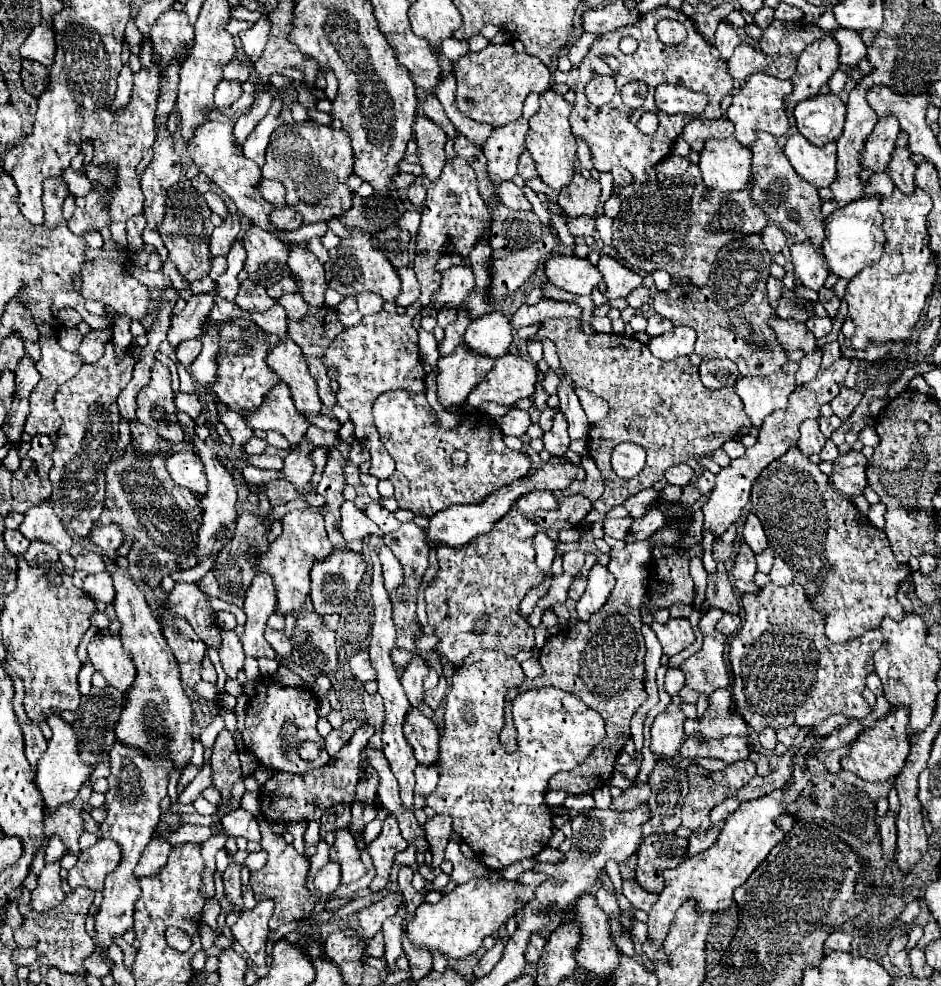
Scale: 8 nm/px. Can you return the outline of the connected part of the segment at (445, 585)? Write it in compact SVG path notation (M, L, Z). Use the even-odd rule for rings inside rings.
M512 509L506 516L500 519L494 526L494 528L488 533L488 536L478 536L478 538L474 538L474 540L470 540L470 544L466 544L466 546L462 546L462 548L446 548L446 546L440 546L438 548L438 552L436 552L436 556L438 556L438 562L440 562L440 570L438 570L438 574L436 574L436 578L428 584L428 588L426 588L426 608L428 608L428 622L436 628L436 636L440 638L440 642L438 642L438 652L442 654L442 656L446 656L454 666L458 666L458 664L462 664L462 660L468 656L468 654L472 654L474 650L500 650L500 652L504 652L506 656L516 656L520 650L532 650L534 648L534 630L532 630L532 626L530 626L530 622L520 614L520 602L522 602L522 598L526 596L526 592L530 590L530 588L536 588L538 584L542 584L544 582L544 578L546 578L546 574L538 568L538 564L536 564L536 560L534 560L534 556L536 556L536 552L534 552L534 536L538 531L538 525L532 523L530 520L524 520L522 515L515 514L516 509Z

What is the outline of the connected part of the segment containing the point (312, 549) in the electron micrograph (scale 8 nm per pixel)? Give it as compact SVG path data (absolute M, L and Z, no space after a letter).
M306 508L306 510L292 510L282 518L282 534L270 544L270 550L262 554L262 558L256 564L258 572L270 572L276 586L276 600L278 600L278 612L298 612L298 608L304 606L308 592L310 592L310 570L314 566L314 560L320 562L332 554L332 544L326 536L324 528L324 516L318 512L318 508Z

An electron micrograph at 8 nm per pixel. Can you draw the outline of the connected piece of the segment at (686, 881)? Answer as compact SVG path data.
M850 724L846 728L840 728L828 736L816 736L816 734L810 734L806 736L804 744L802 744L802 752L798 752L794 756L794 772L792 772L792 780L786 782L784 788L780 790L774 790L766 796L760 796L756 800L750 800L750 802L742 802L740 808L730 814L724 822L724 830L720 832L718 840L704 852L688 858L682 866L674 868L674 870L666 870L664 872L664 880L666 880L666 886L658 898L658 902L650 908L650 920L648 920L648 938L646 942L642 944L642 950L644 954L654 962L654 960L662 960L662 962L668 962L664 950L662 950L662 942L668 934L668 928L670 924L674 922L674 914L676 910L688 902L690 898L696 900L696 906L700 912L710 912L710 914L716 914L720 910L726 910L732 902L732 894L738 886L742 886L750 874L760 866L760 862L770 854L770 850L782 842L784 838L784 832L776 826L776 818L780 814L786 812L786 804L796 800L798 798L798 792L802 792L802 788L806 786L806 772L802 772L802 760L806 760L806 756L810 756L814 750L834 750L834 748L842 748L846 744L850 744L852 740L858 738L858 734L862 732L864 728L860 724Z

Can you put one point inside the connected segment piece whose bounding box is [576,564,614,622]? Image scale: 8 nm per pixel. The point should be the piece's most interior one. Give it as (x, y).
(600, 583)

